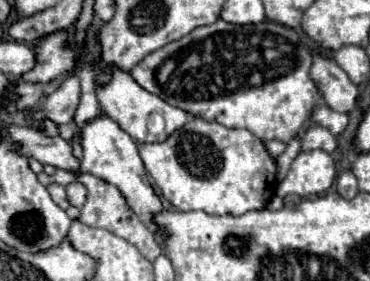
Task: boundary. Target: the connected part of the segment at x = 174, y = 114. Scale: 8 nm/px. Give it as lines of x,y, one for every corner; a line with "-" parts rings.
114,69
112,81
98,89
98,101
100,101
102,113
108,115
114,123
118,123
138,143
162,143
164,139
168,139
168,135
172,135
176,129
180,129
188,119
186,111
172,107
158,95
144,91
130,77
130,73
124,73
120,69

